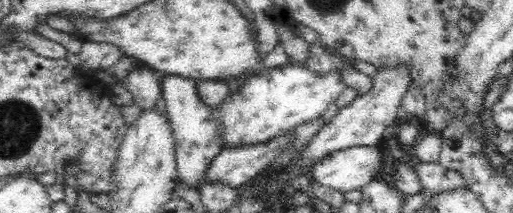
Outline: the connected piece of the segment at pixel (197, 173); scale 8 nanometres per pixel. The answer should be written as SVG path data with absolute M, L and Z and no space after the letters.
M163 75L164 93L167 117L171 121L171 129L175 135L176 182L181 182L197 191L206 182L207 170L211 162L225 147L225 131L219 123L219 109L209 106L201 100L197 93L196 80L177 75Z

